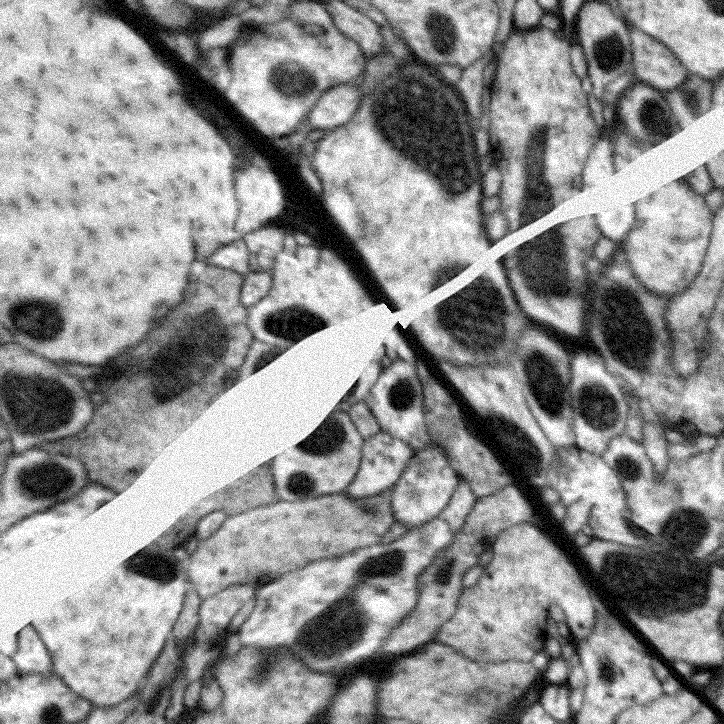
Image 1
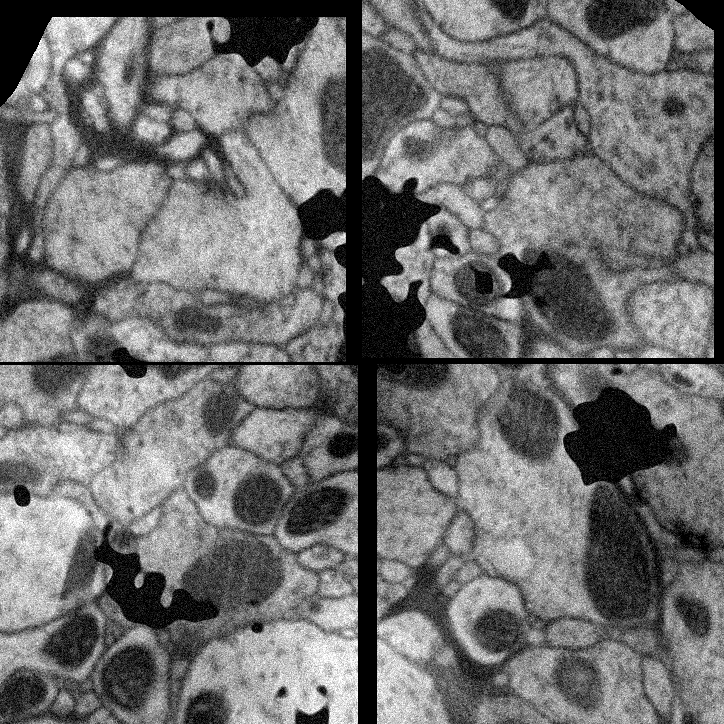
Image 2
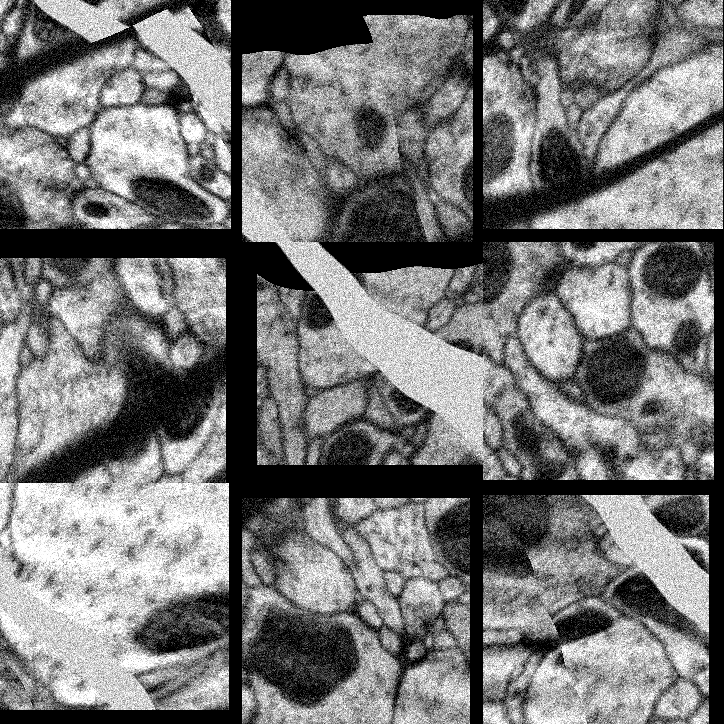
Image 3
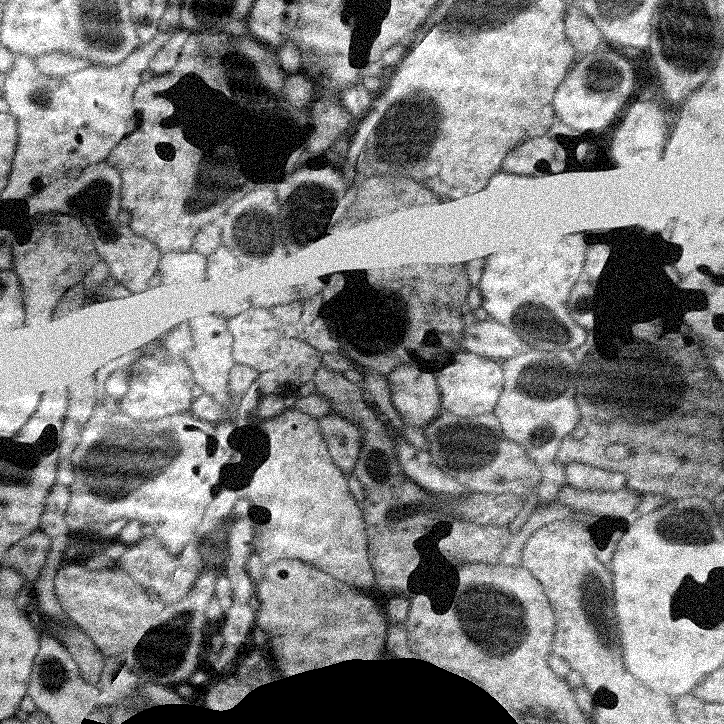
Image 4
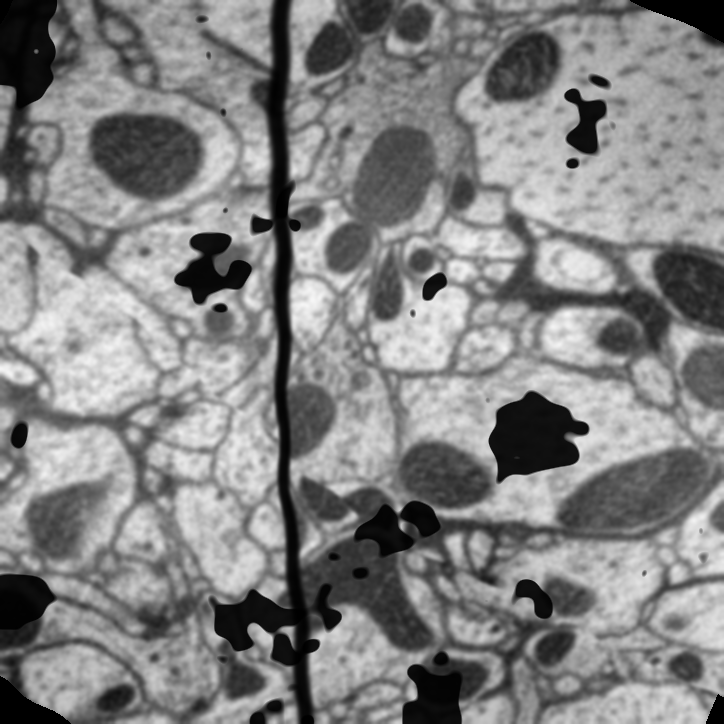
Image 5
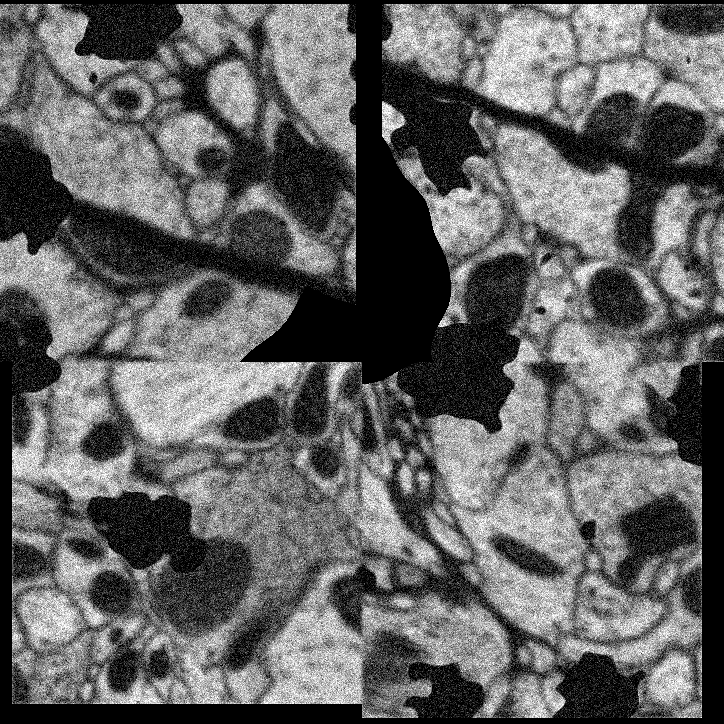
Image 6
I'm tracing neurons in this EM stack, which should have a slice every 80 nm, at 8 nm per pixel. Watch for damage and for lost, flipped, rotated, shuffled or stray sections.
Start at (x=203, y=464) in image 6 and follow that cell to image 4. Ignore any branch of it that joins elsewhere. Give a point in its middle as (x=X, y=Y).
(x=618, y=504)

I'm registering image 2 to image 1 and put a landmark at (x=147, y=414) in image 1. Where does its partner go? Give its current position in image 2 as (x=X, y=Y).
(x=171, y=582)

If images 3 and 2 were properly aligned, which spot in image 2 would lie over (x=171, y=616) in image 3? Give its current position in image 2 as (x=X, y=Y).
(x=224, y=716)

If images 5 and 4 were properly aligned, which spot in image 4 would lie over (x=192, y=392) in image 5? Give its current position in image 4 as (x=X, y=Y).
(x=311, y=388)

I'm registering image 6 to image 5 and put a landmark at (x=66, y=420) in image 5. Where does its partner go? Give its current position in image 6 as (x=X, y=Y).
(x=477, y=602)

